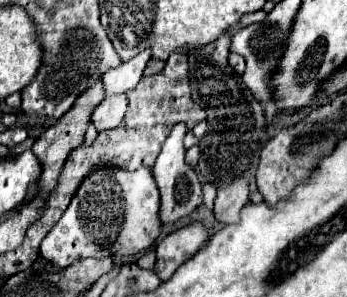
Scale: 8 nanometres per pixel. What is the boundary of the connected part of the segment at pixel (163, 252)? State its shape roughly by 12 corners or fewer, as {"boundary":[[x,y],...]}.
{"boundary":[[201,223],[181,227],[157,245],[155,273],[167,281],[209,235]]}

